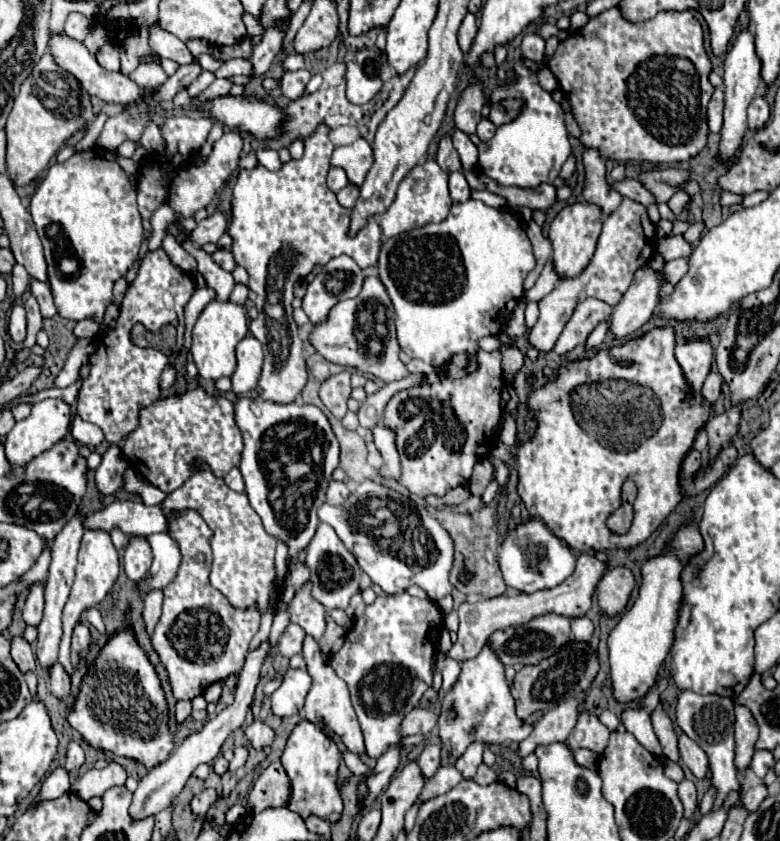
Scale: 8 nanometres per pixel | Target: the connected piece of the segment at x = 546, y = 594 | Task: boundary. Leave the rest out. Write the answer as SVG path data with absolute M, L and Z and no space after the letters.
M580 554L576 559L576 570L572 576L568 576L562 584L550 590L540 590L534 594L518 594L518 596L498 596L492 600L478 600L478 602L464 602L458 606L458 618L460 618L460 628L458 628L458 640L452 644L450 658L456 662L464 662L468 658L474 658L484 642L490 638L492 632L508 626L520 626L526 624L534 618L546 616L546 614L560 614L568 618L578 618L586 616L586 612L592 606L592 594L602 578L602 574L608 570L606 562L600 562L598 558L590 554Z

